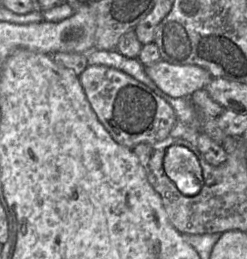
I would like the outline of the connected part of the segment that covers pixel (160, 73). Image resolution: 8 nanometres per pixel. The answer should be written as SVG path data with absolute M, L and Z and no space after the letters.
M160 60L145 66L146 74L165 94L173 98L190 97L195 91L205 89L212 80L211 74L197 65L176 65Z

